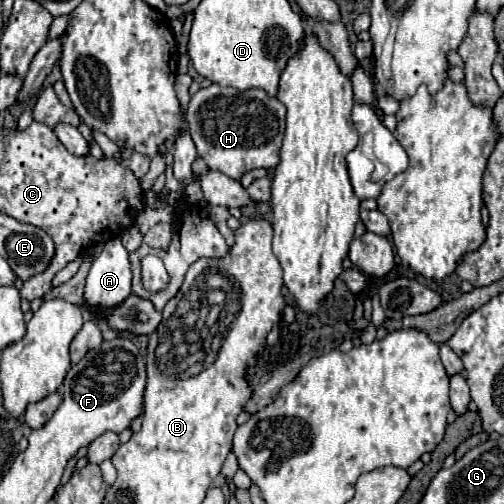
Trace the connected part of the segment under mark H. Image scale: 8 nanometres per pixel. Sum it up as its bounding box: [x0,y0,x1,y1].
[187,84,285,180]

